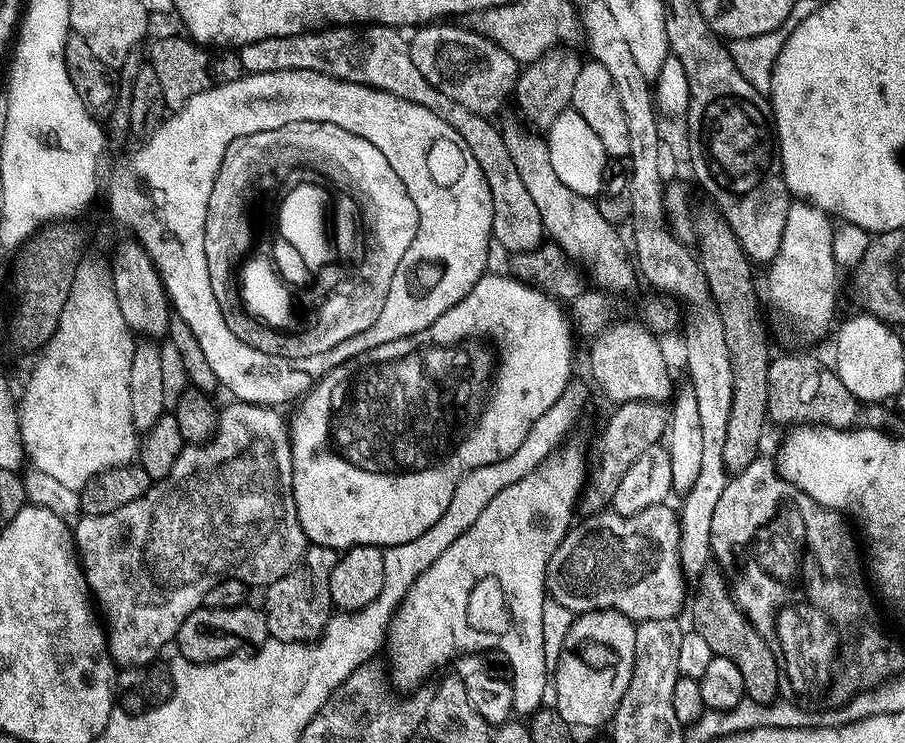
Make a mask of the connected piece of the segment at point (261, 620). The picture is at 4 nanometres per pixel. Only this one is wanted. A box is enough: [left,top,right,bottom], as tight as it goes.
[174,606,270,664]

